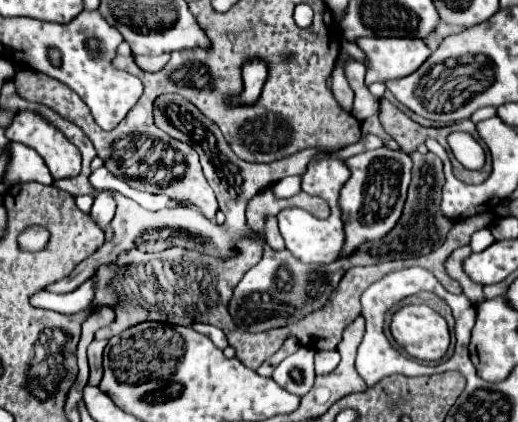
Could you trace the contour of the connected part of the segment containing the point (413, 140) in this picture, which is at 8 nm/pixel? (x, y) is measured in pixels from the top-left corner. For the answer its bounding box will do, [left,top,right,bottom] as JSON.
[379,97,476,153]

